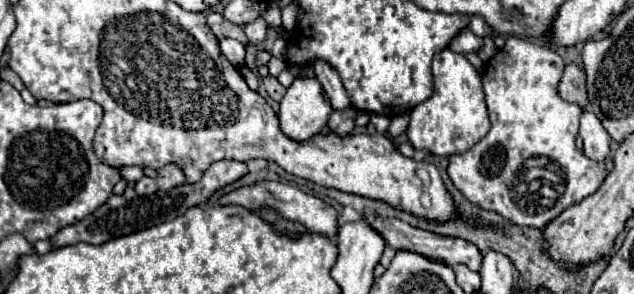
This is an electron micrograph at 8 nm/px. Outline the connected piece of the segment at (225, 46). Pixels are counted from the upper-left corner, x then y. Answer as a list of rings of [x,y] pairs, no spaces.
[[[222,39],[220,41],[222,53],[226,55],[226,59],[230,63],[234,63],[236,67],[244,67],[244,45],[236,39]]]

